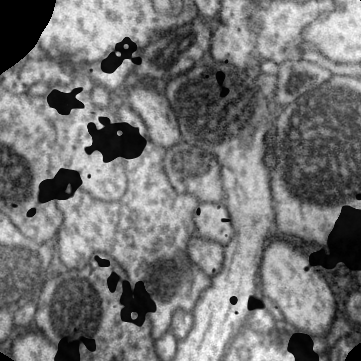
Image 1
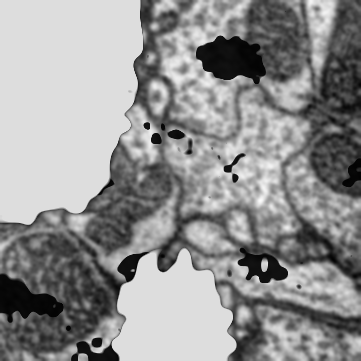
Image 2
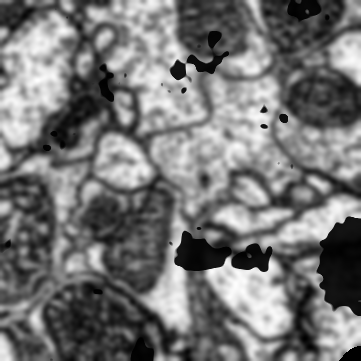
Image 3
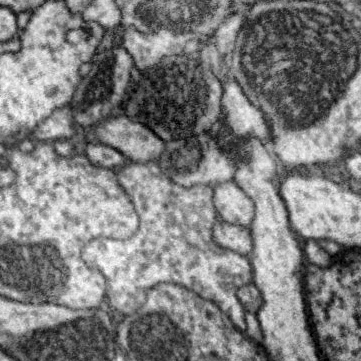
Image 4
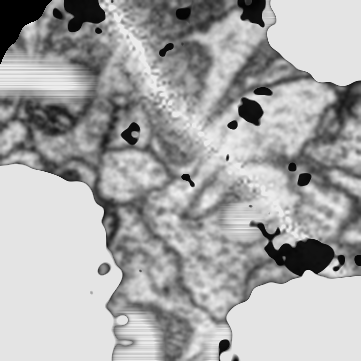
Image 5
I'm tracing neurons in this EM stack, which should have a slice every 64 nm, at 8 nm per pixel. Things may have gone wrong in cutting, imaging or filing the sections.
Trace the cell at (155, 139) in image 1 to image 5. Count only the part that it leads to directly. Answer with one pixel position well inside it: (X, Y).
(127, 175)

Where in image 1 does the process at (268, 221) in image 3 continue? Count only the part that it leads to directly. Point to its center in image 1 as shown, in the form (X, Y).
(213, 222)

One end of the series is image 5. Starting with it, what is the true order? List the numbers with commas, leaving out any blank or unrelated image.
5, 3, 2, 4, 1

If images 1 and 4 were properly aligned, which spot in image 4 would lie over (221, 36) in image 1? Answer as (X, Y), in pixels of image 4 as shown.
(140, 36)

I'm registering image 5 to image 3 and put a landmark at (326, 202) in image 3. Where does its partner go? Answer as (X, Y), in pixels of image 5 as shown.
(313, 222)

